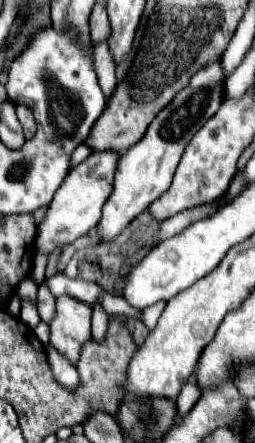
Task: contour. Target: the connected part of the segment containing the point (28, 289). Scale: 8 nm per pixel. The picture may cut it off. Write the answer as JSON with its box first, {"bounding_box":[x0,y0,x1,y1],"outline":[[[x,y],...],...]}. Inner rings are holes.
{"bounding_box":[17,279,37,301],"outline":[[[23,279],[18,288],[17,295],[20,300],[37,301],[37,284],[32,279]]]}

